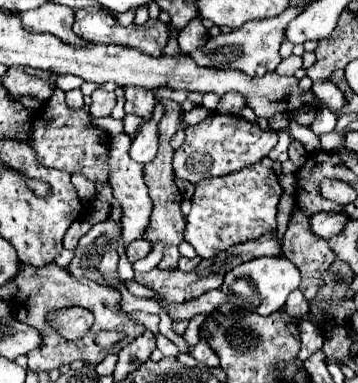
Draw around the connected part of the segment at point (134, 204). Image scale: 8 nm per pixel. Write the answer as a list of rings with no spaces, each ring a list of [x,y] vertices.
[[[119,133],[113,135],[109,139],[109,167],[111,167],[111,189],[113,189],[113,197],[117,199],[117,203],[123,207],[123,219],[121,219],[121,229],[123,229],[123,241],[125,245],[129,245],[129,241],[135,241],[139,237],[143,237],[143,229],[149,223],[149,215],[151,215],[151,199],[147,195],[147,185],[143,181],[143,163],[137,163],[129,157],[129,147],[131,147],[131,137],[127,133]]]

